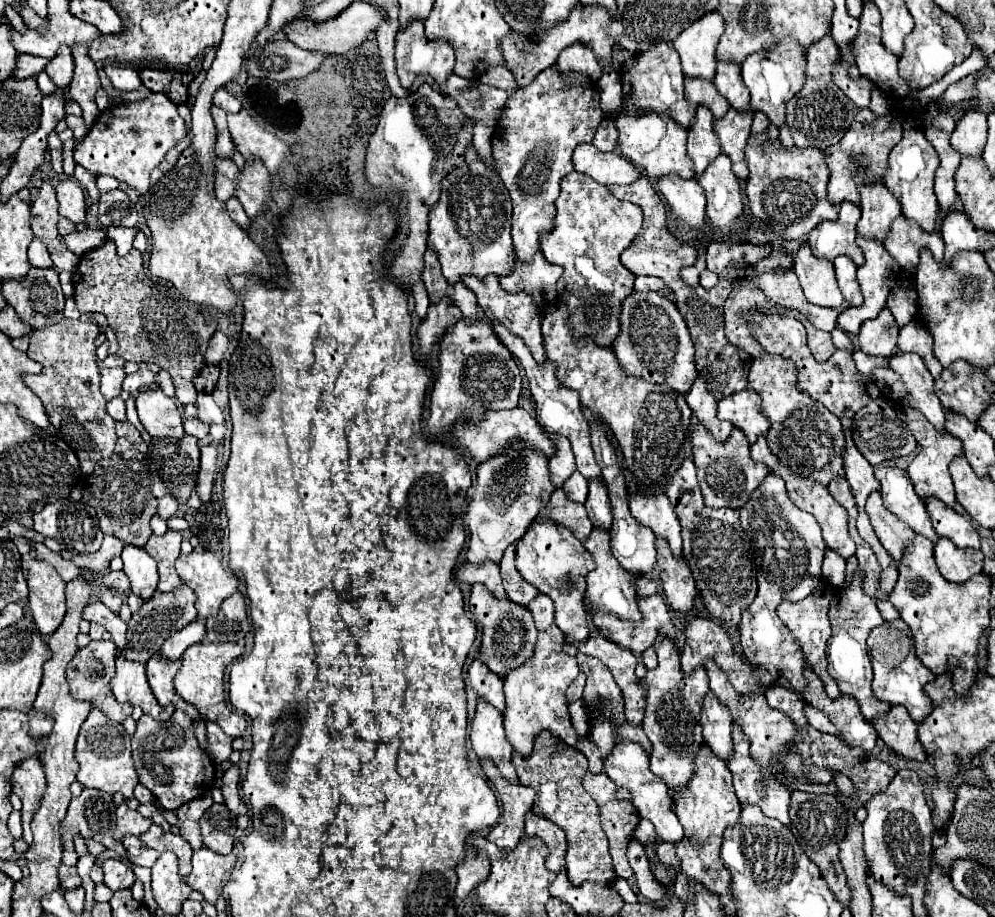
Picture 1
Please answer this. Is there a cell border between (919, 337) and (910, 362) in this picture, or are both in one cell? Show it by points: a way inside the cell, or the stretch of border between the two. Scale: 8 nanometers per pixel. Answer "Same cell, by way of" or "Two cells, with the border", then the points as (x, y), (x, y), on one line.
Two cells, with the border (899, 352), (908, 351), (918, 353), (922, 358), (924, 358), (925, 363), (927, 364), (929, 371), (931, 372), (931, 375), (934, 377), (934, 380)

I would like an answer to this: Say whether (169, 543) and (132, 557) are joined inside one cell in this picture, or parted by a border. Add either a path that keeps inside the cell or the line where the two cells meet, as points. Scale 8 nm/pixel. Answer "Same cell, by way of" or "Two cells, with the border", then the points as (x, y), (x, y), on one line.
Two cells, with the border (145, 548), (145, 551), (149, 553), (149, 555), (153, 557), (153, 559), (156, 561), (158, 567), (159, 582), (157, 590)

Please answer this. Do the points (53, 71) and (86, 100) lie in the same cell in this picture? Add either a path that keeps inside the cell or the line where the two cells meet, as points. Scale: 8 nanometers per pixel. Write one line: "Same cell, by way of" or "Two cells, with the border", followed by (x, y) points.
Two cells, with the border (67, 90), (74, 77), (75, 62), (72, 56), (73, 51)

